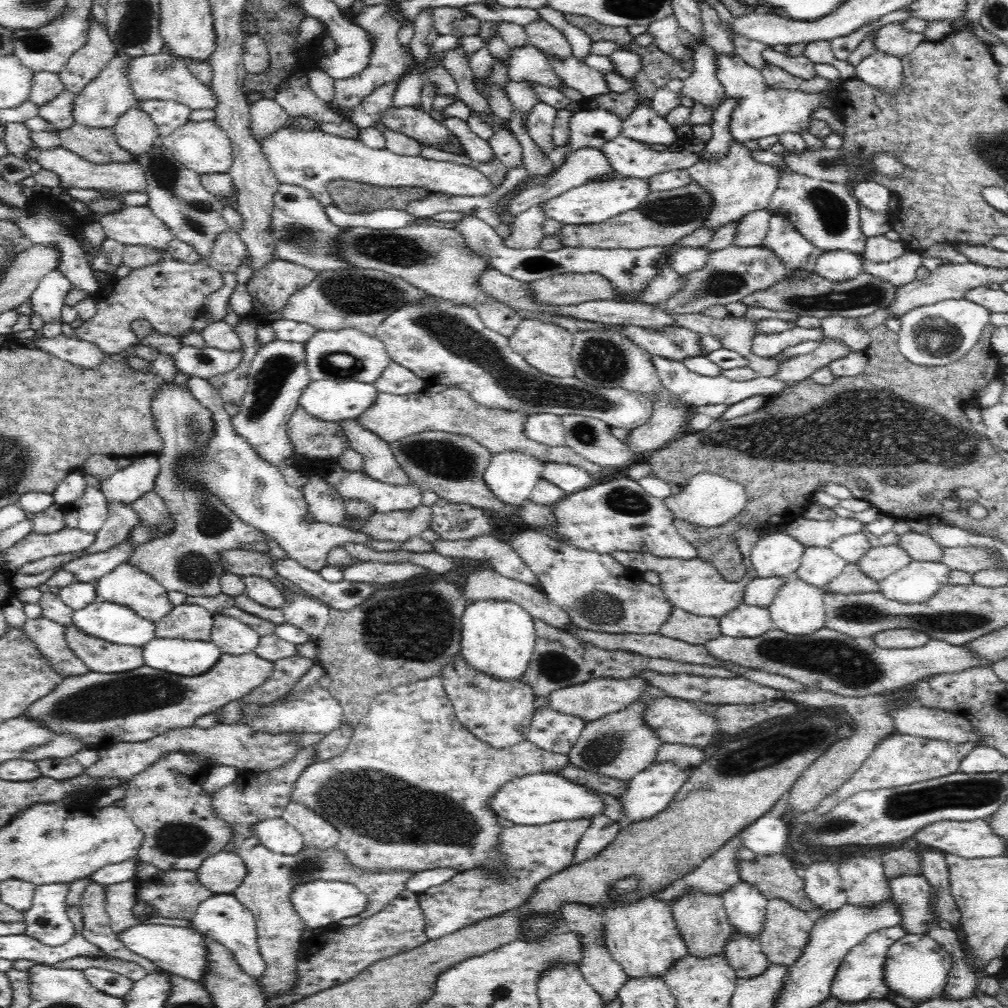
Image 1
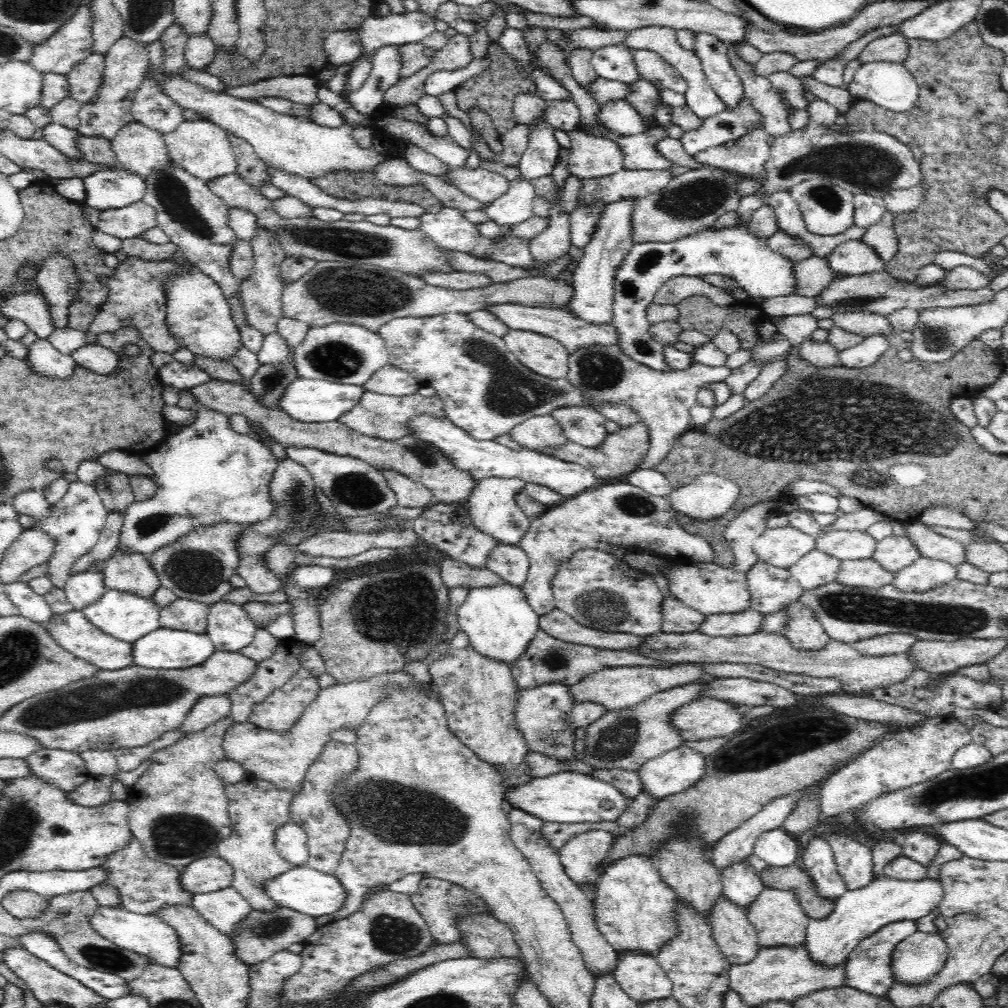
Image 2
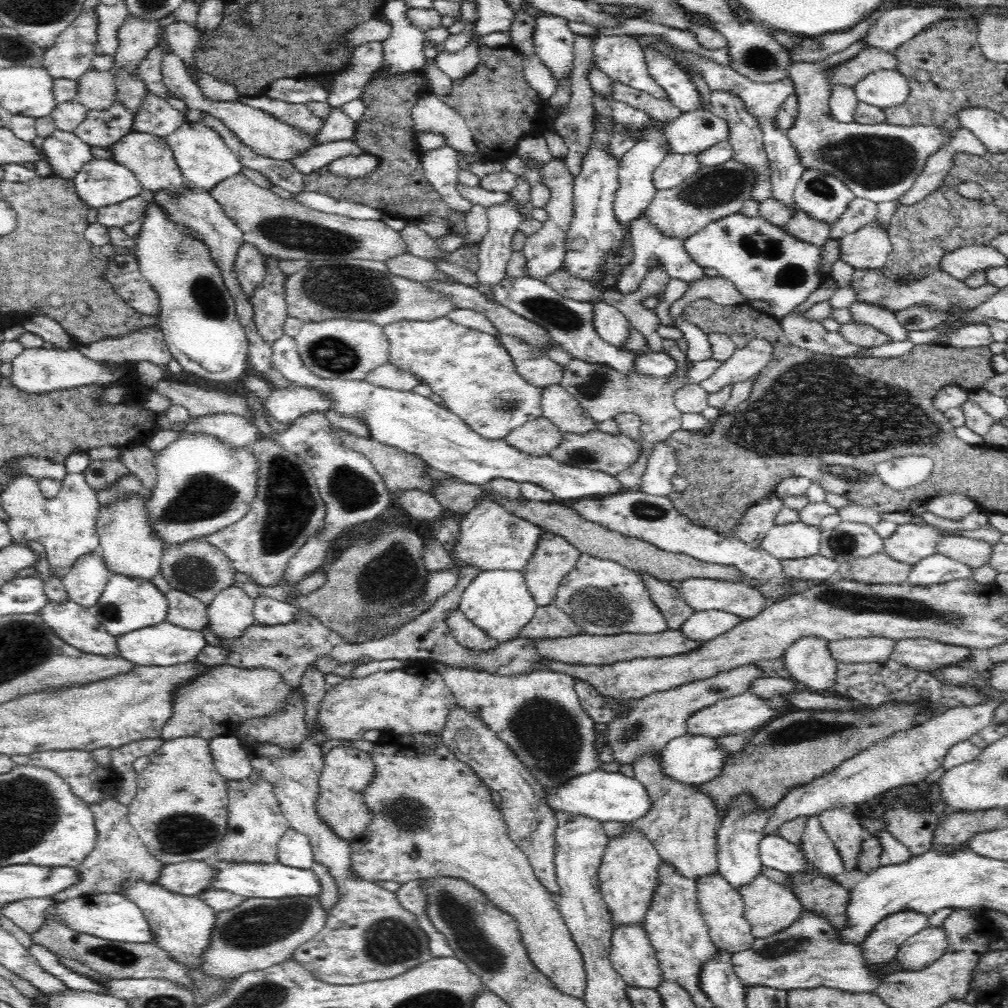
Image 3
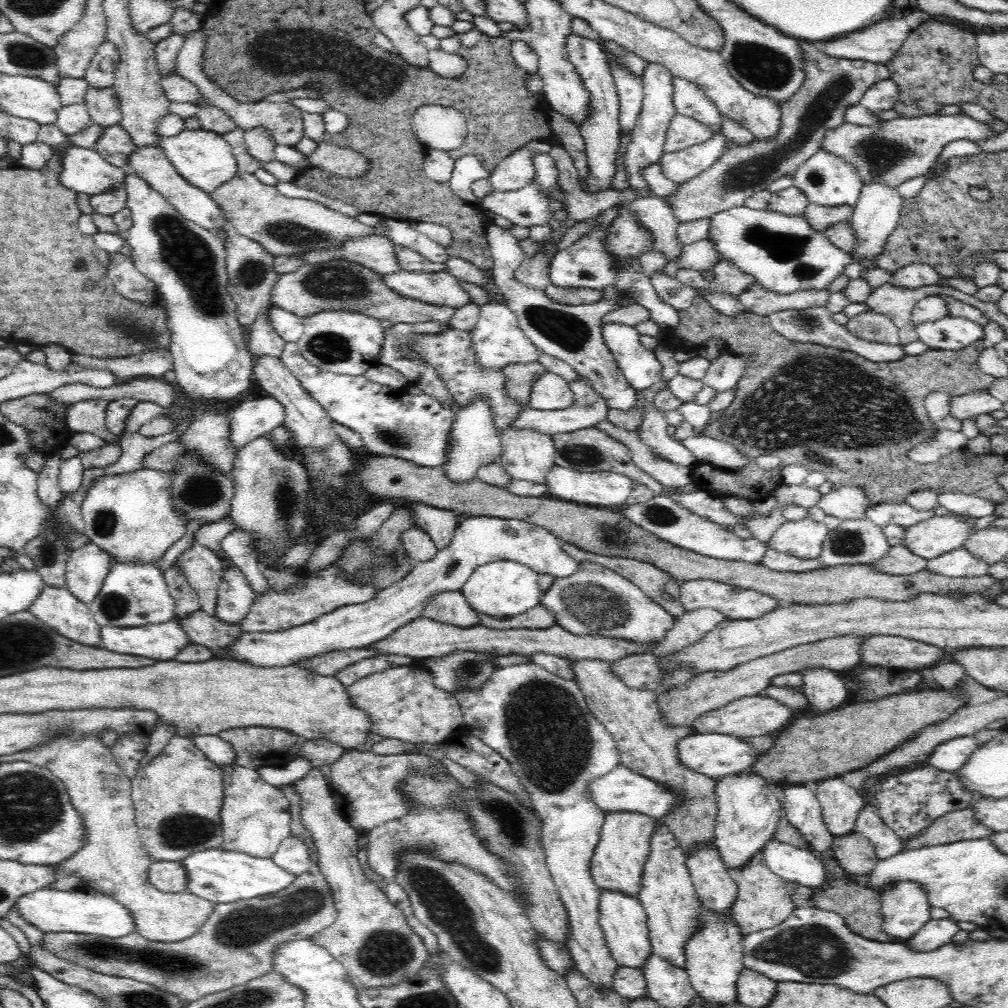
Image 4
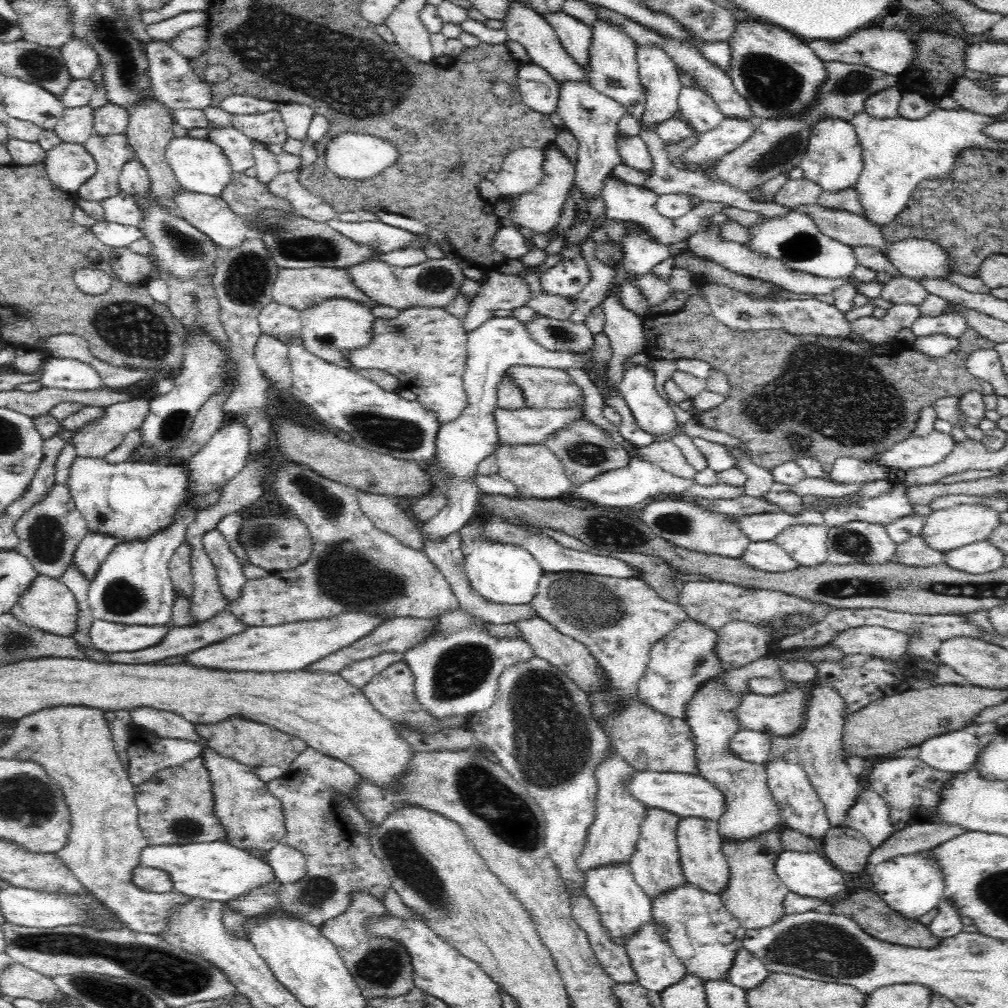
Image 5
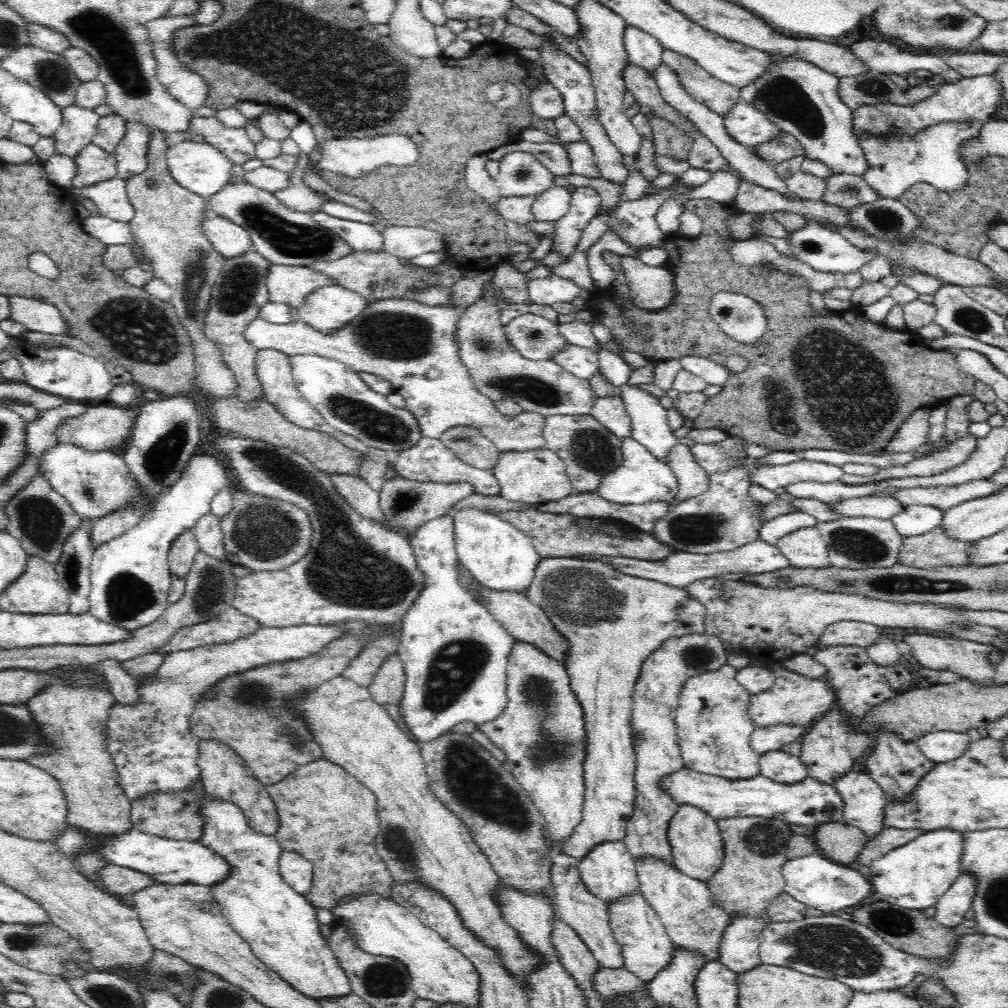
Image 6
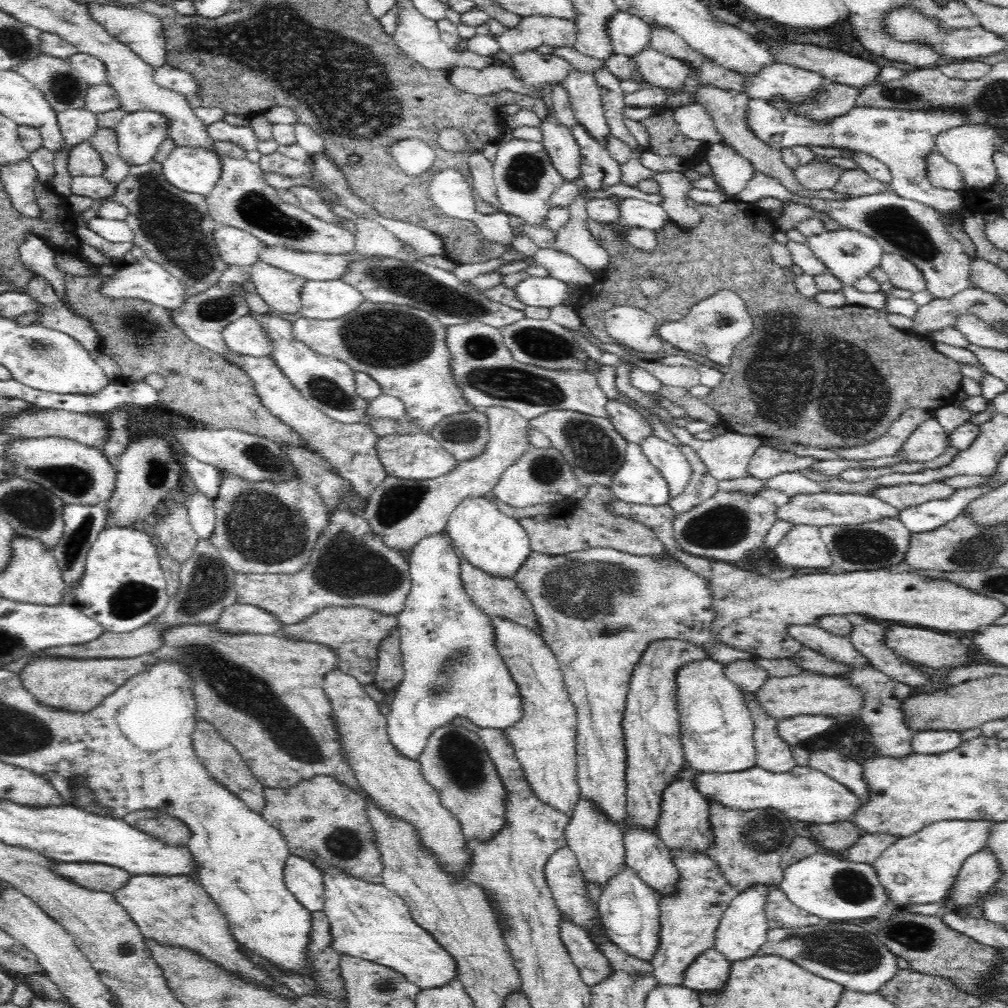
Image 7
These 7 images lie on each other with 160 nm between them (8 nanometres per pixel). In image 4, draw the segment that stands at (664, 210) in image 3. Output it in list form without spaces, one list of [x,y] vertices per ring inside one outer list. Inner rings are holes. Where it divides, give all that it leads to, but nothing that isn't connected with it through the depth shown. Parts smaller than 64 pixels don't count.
[[[799,42],[806,60],[806,76],[798,92],[780,105],[780,131],[771,139],[756,137],[749,145],[733,145],[708,170],[678,185],[674,196],[664,198],[666,205],[674,209],[678,224],[710,219],[714,214],[742,206],[746,198],[766,190],[778,178],[794,175],[801,164],[816,154],[826,131],[845,124],[847,109],[860,103],[864,92],[876,82],[891,78],[891,71],[884,64],[834,58],[820,50],[817,43]]]

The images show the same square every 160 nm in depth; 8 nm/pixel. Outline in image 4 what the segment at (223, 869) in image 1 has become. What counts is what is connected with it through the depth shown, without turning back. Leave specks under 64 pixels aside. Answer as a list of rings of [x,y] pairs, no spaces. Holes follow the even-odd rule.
[[[153,861],[148,872],[149,882],[162,892],[177,893],[187,890],[187,872],[180,862]]]

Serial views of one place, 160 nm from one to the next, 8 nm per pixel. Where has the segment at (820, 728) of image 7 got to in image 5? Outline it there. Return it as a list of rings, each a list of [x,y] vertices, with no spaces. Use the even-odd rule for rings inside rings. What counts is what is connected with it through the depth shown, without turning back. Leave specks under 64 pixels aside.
[[[740,730],[730,739],[730,749],[740,756],[740,759],[762,765],[770,758],[770,743],[774,738],[775,735],[768,732]]]

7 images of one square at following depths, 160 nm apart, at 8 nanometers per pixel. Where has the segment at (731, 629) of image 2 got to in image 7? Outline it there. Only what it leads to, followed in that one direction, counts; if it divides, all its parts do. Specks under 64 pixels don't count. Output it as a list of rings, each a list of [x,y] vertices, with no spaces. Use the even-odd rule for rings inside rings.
[[[660,639],[648,644],[634,665],[623,714],[627,754],[627,814],[630,827],[648,827],[657,832],[662,791],[687,763],[681,743],[681,726],[676,698],[676,673],[687,662],[708,659],[702,647],[678,639]]]

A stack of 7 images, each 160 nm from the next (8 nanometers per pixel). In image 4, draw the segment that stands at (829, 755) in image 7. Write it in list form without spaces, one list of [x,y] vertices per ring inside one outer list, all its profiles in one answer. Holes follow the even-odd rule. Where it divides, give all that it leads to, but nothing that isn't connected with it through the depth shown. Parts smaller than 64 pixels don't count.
[[[872,804],[864,805],[859,810],[853,830],[869,838],[879,860],[897,855],[902,850],[903,840],[884,824]]]

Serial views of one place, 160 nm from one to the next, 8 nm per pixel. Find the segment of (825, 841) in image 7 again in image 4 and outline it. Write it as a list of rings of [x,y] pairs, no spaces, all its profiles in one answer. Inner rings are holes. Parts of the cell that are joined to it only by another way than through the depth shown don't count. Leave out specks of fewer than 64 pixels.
[[[856,831],[833,836],[830,852],[847,873],[858,876],[870,874],[879,861],[869,838]]]

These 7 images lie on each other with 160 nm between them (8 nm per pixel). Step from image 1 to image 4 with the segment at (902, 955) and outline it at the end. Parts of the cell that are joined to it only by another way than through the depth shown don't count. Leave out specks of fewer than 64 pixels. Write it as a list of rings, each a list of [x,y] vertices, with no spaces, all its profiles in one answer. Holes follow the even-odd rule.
[[[950,916],[948,918],[930,919],[917,934],[914,934],[906,944],[915,952],[934,952],[944,944],[952,942],[960,932],[960,926]]]

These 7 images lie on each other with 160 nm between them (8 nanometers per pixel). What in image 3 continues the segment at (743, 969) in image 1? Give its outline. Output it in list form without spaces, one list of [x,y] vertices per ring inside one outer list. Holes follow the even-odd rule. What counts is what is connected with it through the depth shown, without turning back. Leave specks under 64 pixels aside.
[[[719,871],[698,877],[695,883],[697,884],[699,909],[709,926],[709,934],[714,945],[731,954],[738,954],[738,952],[752,948],[756,938],[752,935],[751,924],[745,919],[743,898],[739,890],[730,885]]]

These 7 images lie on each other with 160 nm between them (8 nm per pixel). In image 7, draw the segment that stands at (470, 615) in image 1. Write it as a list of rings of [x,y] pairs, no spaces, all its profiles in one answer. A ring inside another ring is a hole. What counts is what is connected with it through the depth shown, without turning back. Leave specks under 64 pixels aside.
[[[487,496],[464,498],[449,517],[445,531],[450,534],[454,546],[474,567],[498,577],[516,574],[520,565],[533,551],[528,534],[515,519],[506,517],[495,502]]]

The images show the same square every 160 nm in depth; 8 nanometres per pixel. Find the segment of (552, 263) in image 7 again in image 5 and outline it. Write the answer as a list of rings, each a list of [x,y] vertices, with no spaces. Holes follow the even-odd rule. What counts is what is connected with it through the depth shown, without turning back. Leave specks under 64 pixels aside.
[[[566,80],[558,84],[558,89],[560,98],[558,98],[557,114],[564,121],[565,128],[578,139],[579,144],[574,184],[586,200],[594,200],[596,196],[601,196],[605,178],[622,163],[622,157],[617,149],[617,136],[620,120],[627,111],[622,103],[600,94],[586,81]]]

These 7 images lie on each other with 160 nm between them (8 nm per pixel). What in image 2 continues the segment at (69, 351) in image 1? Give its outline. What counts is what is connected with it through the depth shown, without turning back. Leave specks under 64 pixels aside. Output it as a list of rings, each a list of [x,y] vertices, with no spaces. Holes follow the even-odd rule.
[[[84,344],[70,354],[78,366],[87,368],[96,374],[112,374],[118,368],[120,356],[109,348],[98,344]]]

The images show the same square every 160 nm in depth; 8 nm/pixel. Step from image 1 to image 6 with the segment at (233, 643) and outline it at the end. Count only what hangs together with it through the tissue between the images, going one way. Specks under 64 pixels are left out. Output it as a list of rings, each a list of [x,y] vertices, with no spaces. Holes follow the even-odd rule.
[[[206,514],[200,518],[192,529],[195,534],[200,551],[216,557],[218,560],[226,560],[224,533],[220,527],[219,519],[214,514]]]

